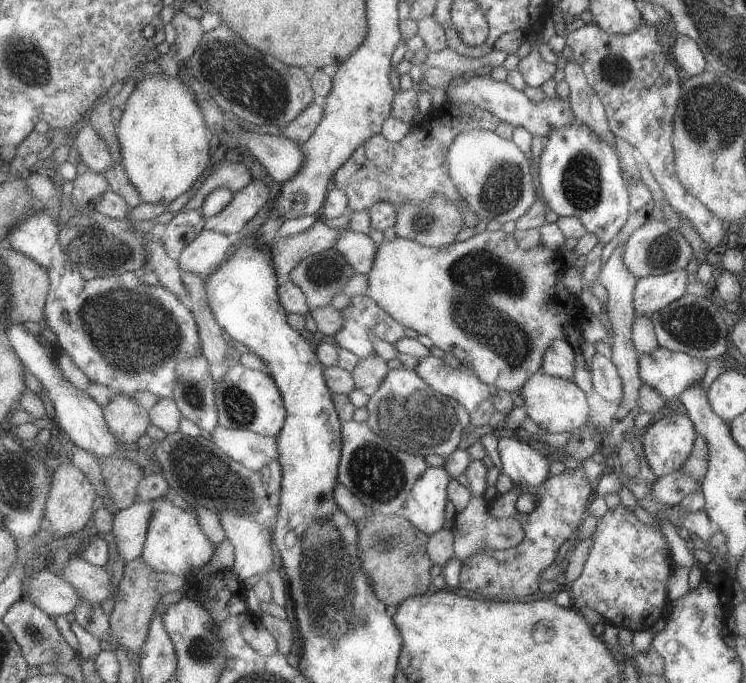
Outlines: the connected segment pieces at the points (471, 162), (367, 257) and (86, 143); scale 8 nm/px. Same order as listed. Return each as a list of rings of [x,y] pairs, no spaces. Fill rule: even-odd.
[[[485,129],[459,133],[446,154],[446,163],[463,201],[467,202],[470,210],[478,216],[479,220],[485,218],[500,224],[508,220],[516,221],[527,209],[531,208],[534,202],[535,185],[533,185],[527,159],[511,139],[501,138],[494,131]]]
[[[349,228],[341,229],[334,247],[349,261],[356,273],[368,275],[373,268],[378,244],[371,236]]]
[[[81,125],[76,136],[80,160],[96,173],[104,173],[113,166],[114,160],[107,142],[90,125]]]

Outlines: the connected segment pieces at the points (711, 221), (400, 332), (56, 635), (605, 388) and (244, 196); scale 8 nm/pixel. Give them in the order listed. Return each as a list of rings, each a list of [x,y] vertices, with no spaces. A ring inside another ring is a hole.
[[[645,22],[627,34],[607,34],[597,23],[588,23],[565,34],[567,46],[572,50],[572,60],[577,63],[585,75],[587,84],[592,88],[604,108],[606,121],[611,134],[617,138],[626,140],[633,146],[637,157],[643,160],[650,170],[653,178],[660,186],[665,201],[678,215],[687,219],[692,228],[700,236],[703,244],[715,256],[719,250],[719,244],[728,228],[712,212],[709,212],[701,202],[691,193],[688,193],[680,184],[674,167],[674,150],[672,147],[673,115],[677,108],[677,101],[681,94],[682,74],[677,66],[673,66],[668,56],[664,55],[662,46],[659,45],[656,33],[659,27],[648,25]]]
[[[368,294],[352,297],[350,303],[341,312],[344,318],[344,327],[334,336],[334,340],[339,347],[354,352],[360,359],[375,356],[375,344],[373,344],[375,338],[387,341],[390,344],[407,337],[419,338],[419,333],[416,330],[398,323]]]
[[[25,600],[17,601],[2,619],[12,630],[30,666],[38,667],[41,664],[49,664],[49,662],[57,664],[57,662],[71,662],[71,660],[77,659],[77,654],[73,652],[73,648],[63,638],[61,630],[57,628],[55,618],[36,607],[32,602]]]
[[[595,353],[589,364],[590,381],[604,400],[620,403],[622,384],[613,363],[602,354]]]
[[[253,179],[235,194],[233,202],[217,216],[206,221],[206,229],[235,235],[271,199],[271,188],[263,180]]]

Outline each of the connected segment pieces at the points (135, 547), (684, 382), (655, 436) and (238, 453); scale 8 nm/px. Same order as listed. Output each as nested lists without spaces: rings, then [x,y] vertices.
[[[137,502],[114,516],[111,531],[124,564],[143,554],[153,512],[152,502]]]
[[[655,347],[636,358],[636,373],[642,384],[651,387],[665,401],[677,397],[695,381],[701,382],[705,368],[706,362],[663,347]]]
[[[666,413],[651,421],[642,435],[643,456],[656,477],[679,471],[696,437],[687,415]]]
[[[219,424],[208,437],[233,460],[239,461],[251,470],[261,470],[273,459],[281,458],[275,437],[263,436],[246,428],[228,429]]]

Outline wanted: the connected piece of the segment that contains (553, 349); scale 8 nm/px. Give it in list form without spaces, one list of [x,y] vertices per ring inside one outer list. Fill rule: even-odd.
[[[551,339],[543,351],[540,371],[557,378],[570,379],[574,371],[575,351],[565,339]]]

